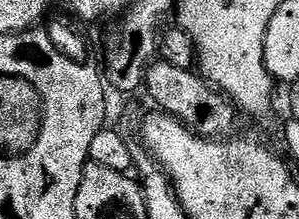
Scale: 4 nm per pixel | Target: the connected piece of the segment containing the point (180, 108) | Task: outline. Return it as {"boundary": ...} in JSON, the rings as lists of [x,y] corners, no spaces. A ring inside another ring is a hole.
{"boundary":[[[162,60],[151,63],[147,70],[145,91],[156,102],[158,109],[181,125],[193,131],[196,136],[212,140],[223,140],[235,130],[234,105],[216,87],[208,84],[198,73],[191,70],[173,68],[173,64]],[[196,74],[196,75],[195,75]]]}

